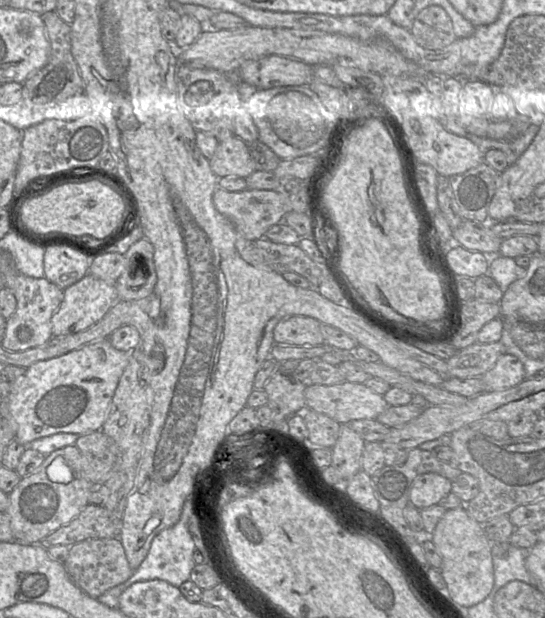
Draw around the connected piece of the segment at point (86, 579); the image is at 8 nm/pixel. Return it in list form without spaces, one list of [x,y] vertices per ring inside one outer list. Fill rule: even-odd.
[[[118,537],[87,539],[71,545],[64,565],[72,581],[95,599],[109,589],[127,581],[134,572]]]

